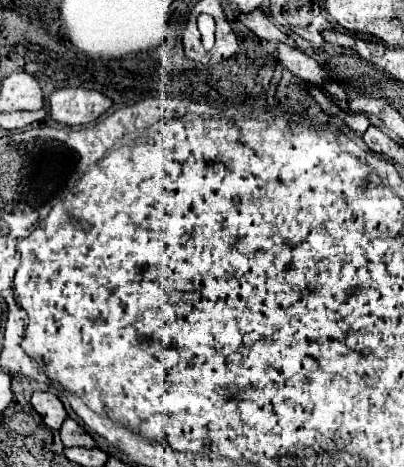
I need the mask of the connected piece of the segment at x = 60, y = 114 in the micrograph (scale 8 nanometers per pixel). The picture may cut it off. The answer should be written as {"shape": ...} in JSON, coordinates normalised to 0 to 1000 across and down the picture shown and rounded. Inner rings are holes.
{"shape":[[[153,188],[124,206],[124,248],[158,270],[233,261],[272,227],[277,218],[257,201],[213,188]]]}

